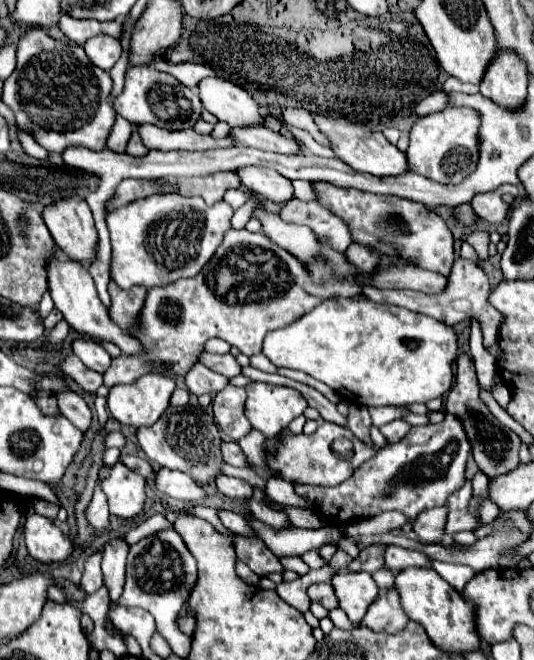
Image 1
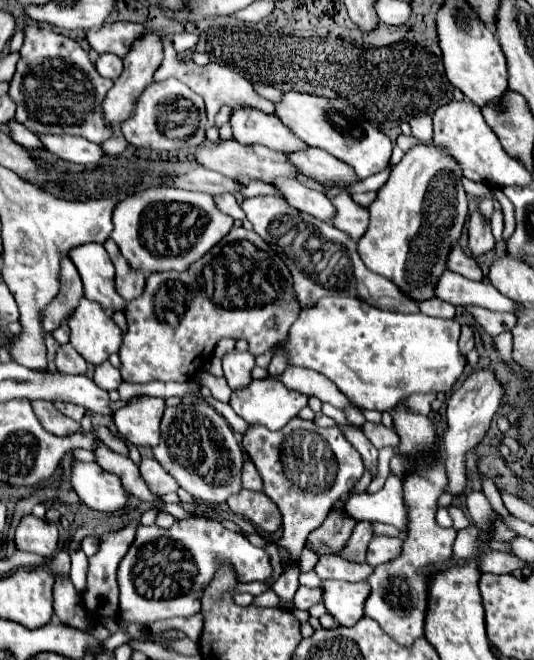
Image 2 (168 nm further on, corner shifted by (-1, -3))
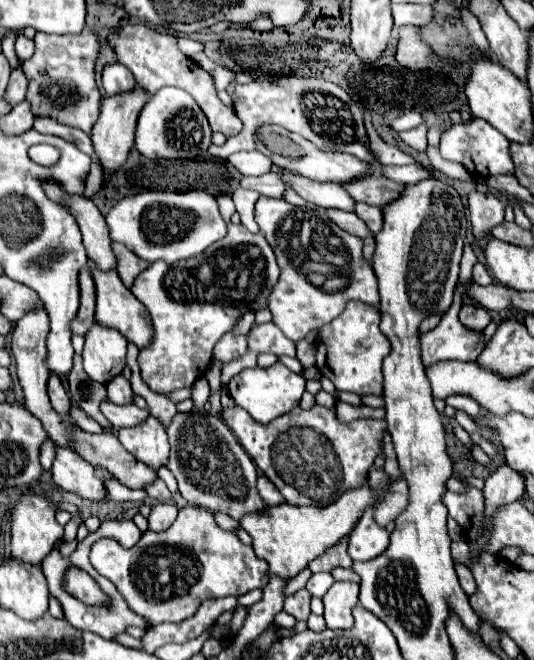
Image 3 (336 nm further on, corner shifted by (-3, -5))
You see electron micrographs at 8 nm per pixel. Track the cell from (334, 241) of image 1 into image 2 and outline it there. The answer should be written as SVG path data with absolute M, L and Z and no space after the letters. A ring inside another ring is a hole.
M340 192L338 196L334 196L332 204L338 210L336 222L332 222L332 224L336 228L352 234L352 238L356 238L356 242L358 242L364 236L366 228L368 228L368 218L370 218L368 208L354 202L348 192Z

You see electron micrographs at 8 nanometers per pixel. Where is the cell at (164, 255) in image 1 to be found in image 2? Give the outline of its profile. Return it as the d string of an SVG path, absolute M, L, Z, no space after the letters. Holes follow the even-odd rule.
M168 186L140 190L120 200L114 208L112 222L114 230L110 232L110 238L118 244L130 266L134 270L144 270L146 276L152 272L184 270L184 266L190 266L204 256L232 228L232 218L216 208L210 194Z

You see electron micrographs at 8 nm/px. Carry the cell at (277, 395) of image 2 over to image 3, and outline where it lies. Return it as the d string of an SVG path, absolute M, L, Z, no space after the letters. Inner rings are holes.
M276 362L268 370L262 370L258 366L252 370L242 370L238 376L234 376L230 380L228 394L234 398L234 402L240 408L250 412L250 416L256 422L266 424L266 422L270 422L270 420L274 420L274 418L278 418L298 406L298 402L304 394L304 384L306 384L306 380L302 378L302 374L294 374L292 370L288 370L286 366Z

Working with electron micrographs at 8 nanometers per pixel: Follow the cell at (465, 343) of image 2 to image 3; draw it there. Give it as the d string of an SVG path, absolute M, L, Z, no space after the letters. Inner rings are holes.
M466 304L460 308L460 322L474 330L474 332L482 332L488 324L490 324L490 312L484 310L482 306L476 306L476 304Z

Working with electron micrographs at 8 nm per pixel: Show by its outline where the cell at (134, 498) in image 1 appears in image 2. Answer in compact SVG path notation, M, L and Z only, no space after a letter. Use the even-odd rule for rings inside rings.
M76 460L72 464L70 484L76 490L80 502L92 510L116 512L126 506L128 494L120 482L116 482L112 474L104 474L104 470L100 470L100 466L94 462Z

